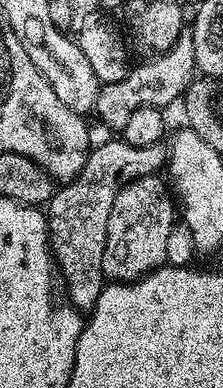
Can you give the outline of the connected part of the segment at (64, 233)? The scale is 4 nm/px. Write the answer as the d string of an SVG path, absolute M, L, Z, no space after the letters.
M122 139L104 141L89 152L79 175L73 181L63 182L48 200L48 244L55 268L59 276L64 276L67 300L76 309L91 311L106 284L102 251L106 251L106 223L110 223L110 207L114 207L118 191L131 181L159 174L165 168L166 149L162 146L157 143L134 147Z

